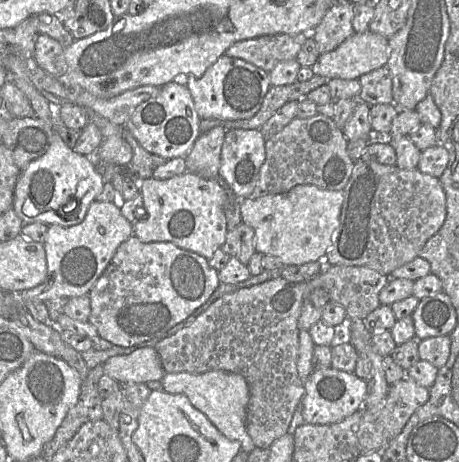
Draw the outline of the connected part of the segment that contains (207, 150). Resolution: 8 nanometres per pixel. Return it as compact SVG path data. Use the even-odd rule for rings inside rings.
M221 126L201 133L184 157L187 171L205 178L218 178L225 133Z

